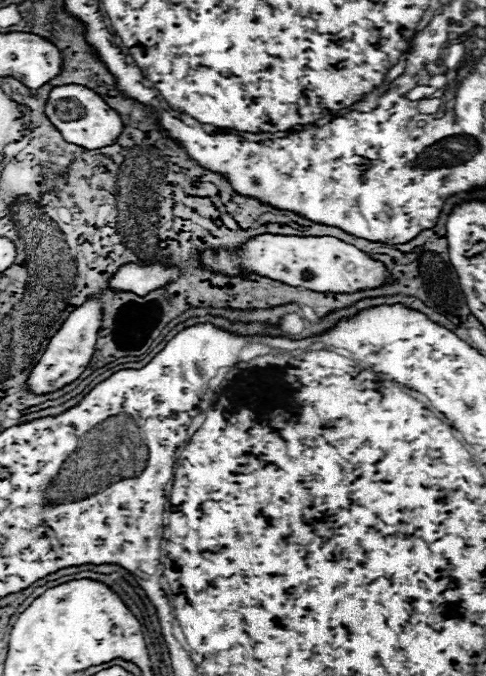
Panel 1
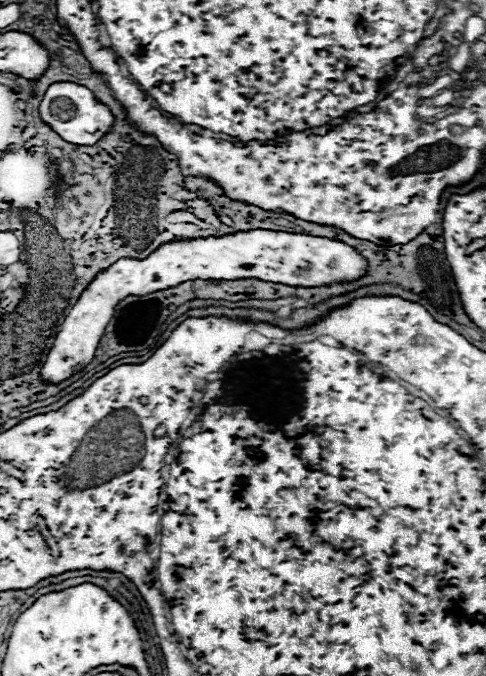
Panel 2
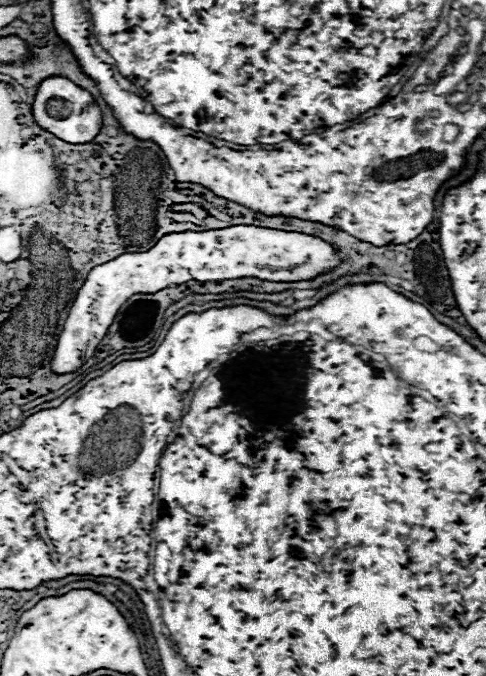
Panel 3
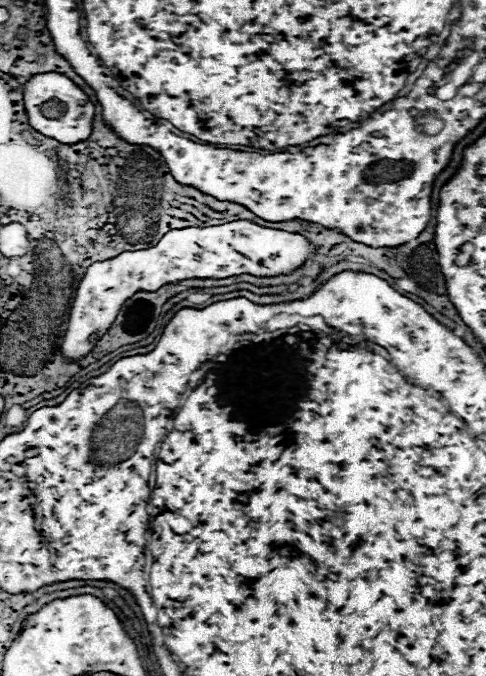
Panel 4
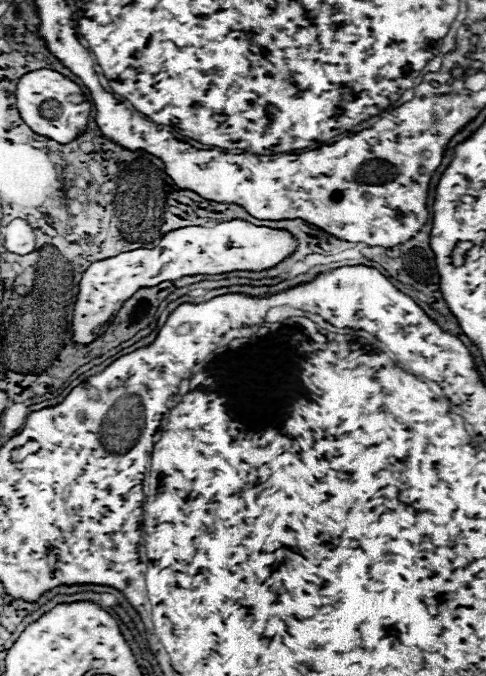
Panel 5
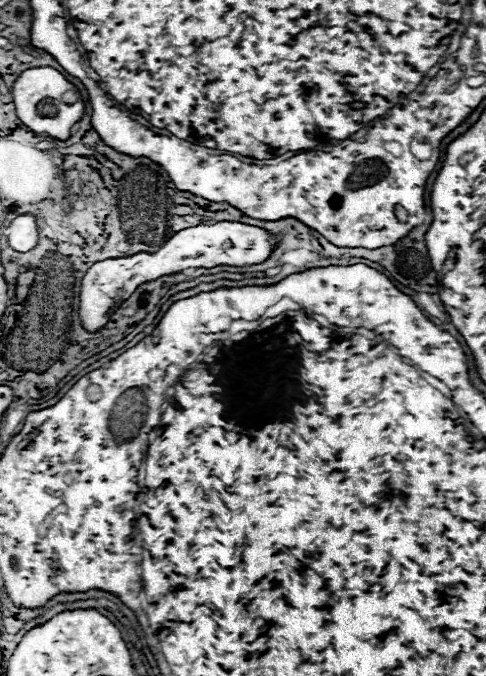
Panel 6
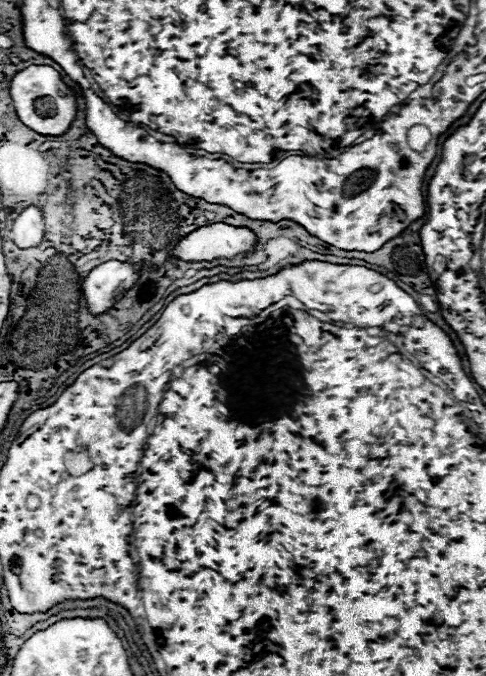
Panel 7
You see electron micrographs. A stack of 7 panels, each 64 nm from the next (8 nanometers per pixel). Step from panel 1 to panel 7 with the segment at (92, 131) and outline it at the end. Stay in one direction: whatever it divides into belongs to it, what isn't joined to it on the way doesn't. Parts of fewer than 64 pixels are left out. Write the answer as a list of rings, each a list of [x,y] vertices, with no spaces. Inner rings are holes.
[[[28,66],[20,70],[10,82],[10,96],[20,122],[42,136],[62,136],[78,112],[72,88],[64,84],[60,72],[56,72],[52,66]]]

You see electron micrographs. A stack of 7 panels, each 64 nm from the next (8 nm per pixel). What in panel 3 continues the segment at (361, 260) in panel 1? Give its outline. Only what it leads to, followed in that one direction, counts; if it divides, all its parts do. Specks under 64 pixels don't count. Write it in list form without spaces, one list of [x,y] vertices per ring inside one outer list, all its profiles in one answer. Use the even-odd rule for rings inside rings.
[[[230,226],[208,232],[180,232],[164,236],[154,248],[142,254],[122,254],[106,264],[92,268],[84,286],[78,290],[76,300],[60,332],[50,368],[56,374],[78,370],[88,358],[94,356],[96,346],[108,332],[118,308],[134,294],[152,294],[168,286],[184,284],[188,280],[236,280],[260,278],[268,282],[298,282],[314,280],[324,272],[340,266],[338,250],[320,240],[300,232],[284,232],[262,226]]]

